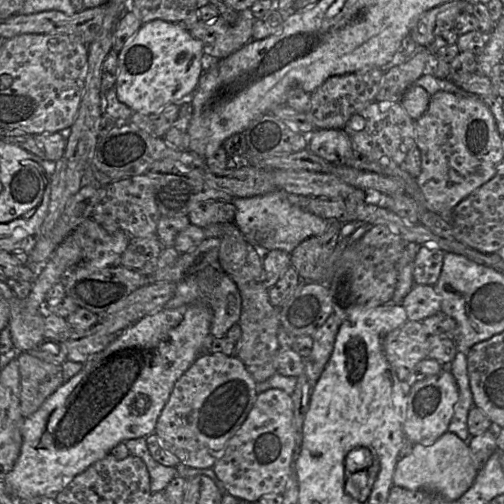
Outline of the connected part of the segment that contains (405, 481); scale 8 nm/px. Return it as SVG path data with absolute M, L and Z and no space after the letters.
M445 432L432 445L415 444L408 455L398 459L393 485L408 490L429 491L444 501L455 501L471 487L477 472L467 443L456 434Z

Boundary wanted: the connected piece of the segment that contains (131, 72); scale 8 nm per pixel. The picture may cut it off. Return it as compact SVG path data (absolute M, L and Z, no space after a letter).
M161 19L143 23L118 52L114 85L117 99L133 112L141 114L156 113L167 105L178 103L184 96L195 91L199 78L204 72L201 64L203 54L202 42L182 27Z

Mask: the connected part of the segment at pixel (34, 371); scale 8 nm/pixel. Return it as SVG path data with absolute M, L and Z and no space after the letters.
M28 352L18 353L20 410L24 418L36 412L63 383L61 364L42 361Z

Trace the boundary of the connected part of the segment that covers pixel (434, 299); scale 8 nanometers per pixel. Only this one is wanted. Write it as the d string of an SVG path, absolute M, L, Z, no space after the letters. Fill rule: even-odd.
M415 284L404 297L401 305L406 310L408 320L423 321L441 311L441 299L434 286Z

